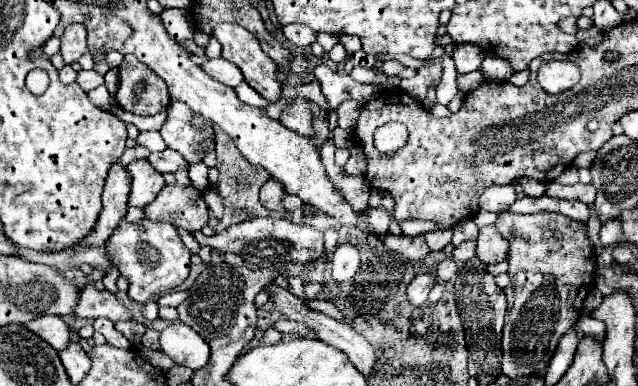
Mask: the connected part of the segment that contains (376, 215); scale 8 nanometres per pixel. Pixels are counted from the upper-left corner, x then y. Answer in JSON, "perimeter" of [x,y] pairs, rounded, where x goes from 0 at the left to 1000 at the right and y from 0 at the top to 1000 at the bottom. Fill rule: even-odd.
{"perimeter":[[[582,539],[575,570],[578,570],[578,580],[585,585],[588,611],[600,611],[600,606],[610,601],[610,575],[613,575],[613,565],[610,565],[610,554],[607,554],[603,544],[585,544],[585,539]]]}

